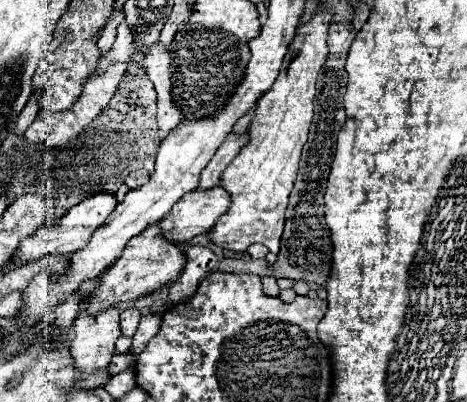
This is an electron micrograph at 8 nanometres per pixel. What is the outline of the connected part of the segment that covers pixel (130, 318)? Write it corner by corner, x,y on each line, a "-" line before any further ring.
127,308
121,312
121,332
125,336
133,336
137,326
139,326
139,318
141,318
141,312
135,310
135,308

